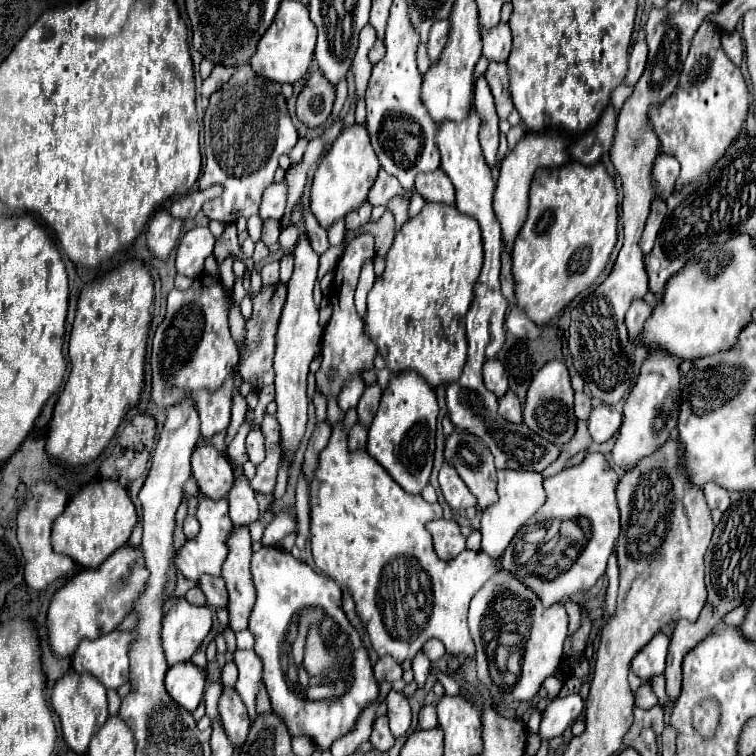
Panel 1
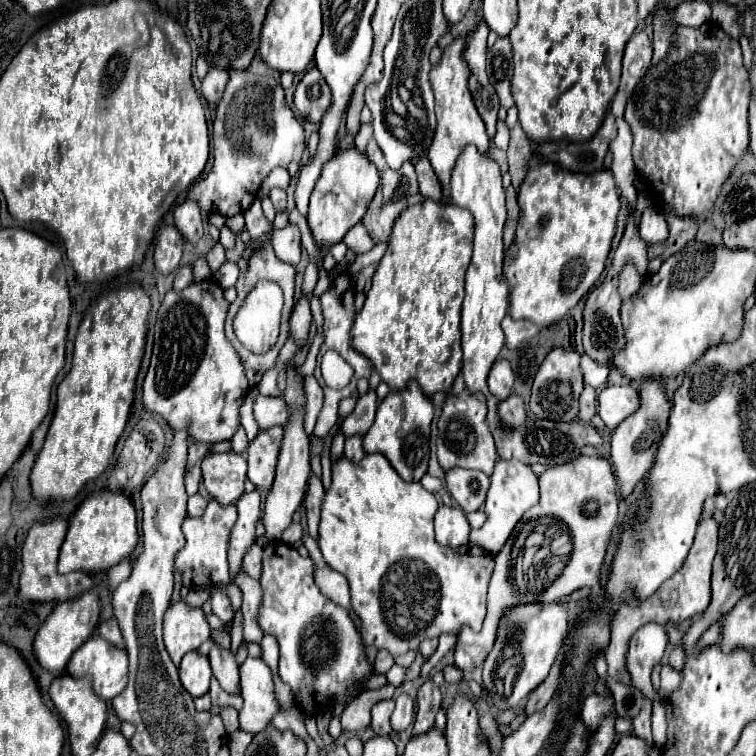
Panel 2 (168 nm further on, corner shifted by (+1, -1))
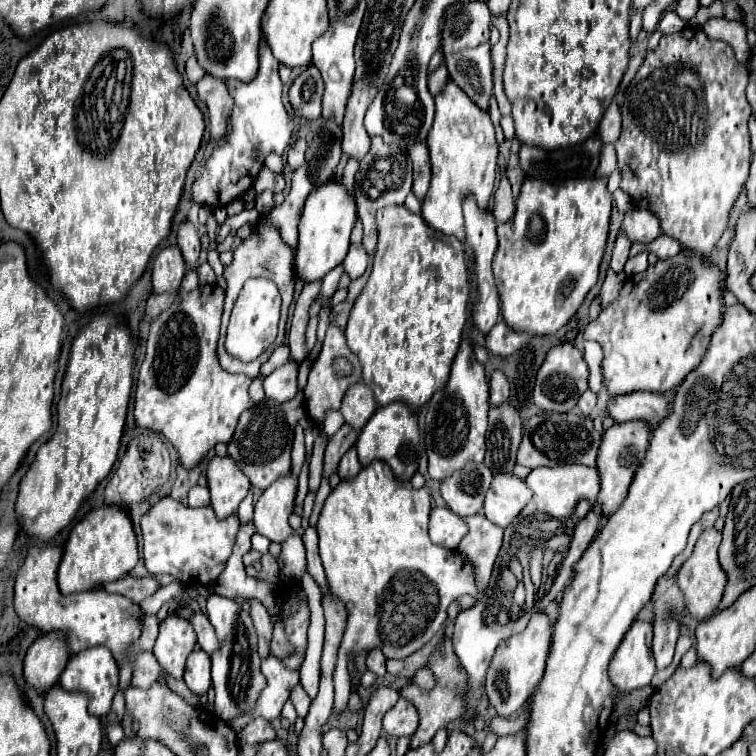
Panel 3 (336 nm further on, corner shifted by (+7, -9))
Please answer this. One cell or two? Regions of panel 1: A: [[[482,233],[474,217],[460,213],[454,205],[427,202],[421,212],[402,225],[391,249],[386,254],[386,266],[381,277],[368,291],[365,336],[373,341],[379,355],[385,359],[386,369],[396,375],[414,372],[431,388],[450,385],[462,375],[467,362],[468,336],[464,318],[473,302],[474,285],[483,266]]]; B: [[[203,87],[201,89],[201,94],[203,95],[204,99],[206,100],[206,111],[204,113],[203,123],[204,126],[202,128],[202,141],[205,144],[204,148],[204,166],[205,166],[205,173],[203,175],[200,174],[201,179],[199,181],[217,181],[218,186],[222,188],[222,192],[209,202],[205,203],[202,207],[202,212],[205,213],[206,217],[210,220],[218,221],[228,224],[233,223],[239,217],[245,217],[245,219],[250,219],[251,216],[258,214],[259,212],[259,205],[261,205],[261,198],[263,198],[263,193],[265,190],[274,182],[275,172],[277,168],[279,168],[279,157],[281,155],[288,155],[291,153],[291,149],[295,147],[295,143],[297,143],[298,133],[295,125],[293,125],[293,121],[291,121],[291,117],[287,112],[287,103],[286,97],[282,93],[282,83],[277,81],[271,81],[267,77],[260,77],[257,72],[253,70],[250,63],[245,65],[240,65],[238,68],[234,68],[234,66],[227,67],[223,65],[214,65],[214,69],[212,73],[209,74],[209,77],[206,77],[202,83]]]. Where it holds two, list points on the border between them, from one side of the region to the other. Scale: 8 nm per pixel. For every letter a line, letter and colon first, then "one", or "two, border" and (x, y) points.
A: one
B: two, border (236, 68), (228, 79), (205, 99)

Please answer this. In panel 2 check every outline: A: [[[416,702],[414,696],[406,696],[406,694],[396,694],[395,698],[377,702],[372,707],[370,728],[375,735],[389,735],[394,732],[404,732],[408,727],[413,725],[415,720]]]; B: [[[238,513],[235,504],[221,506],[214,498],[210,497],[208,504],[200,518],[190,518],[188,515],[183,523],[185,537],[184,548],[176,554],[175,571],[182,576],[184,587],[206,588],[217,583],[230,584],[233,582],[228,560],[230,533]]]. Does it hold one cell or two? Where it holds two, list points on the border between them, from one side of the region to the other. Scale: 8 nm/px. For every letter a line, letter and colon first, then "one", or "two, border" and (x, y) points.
A: two, border (394, 698), (394, 706), (389, 717), (389, 724), (393, 730)
B: one

